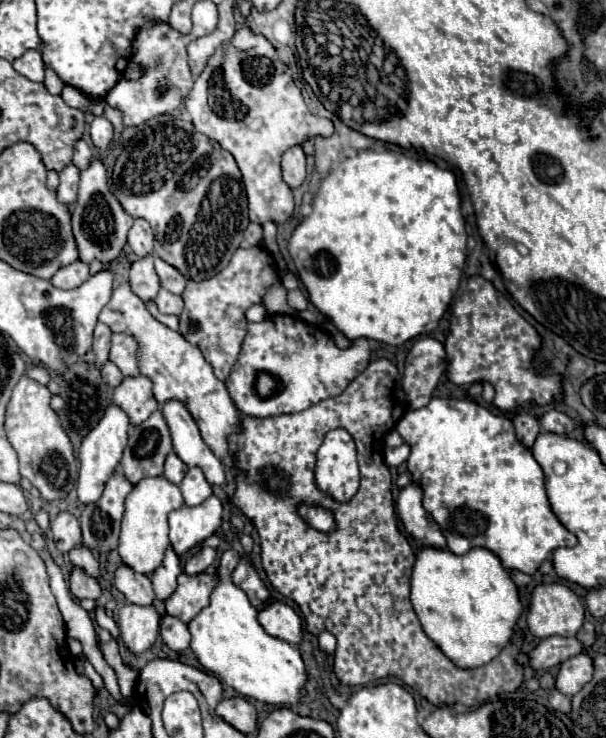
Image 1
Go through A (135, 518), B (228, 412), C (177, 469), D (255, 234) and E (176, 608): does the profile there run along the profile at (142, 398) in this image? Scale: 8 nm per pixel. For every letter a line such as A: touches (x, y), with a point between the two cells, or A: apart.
A: apart
B: touches (152, 387)
C: apart
D: apart
E: apart

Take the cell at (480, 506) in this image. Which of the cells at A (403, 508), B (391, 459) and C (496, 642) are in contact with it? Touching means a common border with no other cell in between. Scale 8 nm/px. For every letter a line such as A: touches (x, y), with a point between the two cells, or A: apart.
A: touches (429, 512)
B: touches (409, 451)
C: touches (484, 548)

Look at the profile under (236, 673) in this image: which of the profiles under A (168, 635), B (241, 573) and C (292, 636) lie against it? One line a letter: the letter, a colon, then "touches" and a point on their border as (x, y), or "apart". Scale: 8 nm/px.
A: touches (190, 635)
B: touches (241, 588)
C: touches (272, 633)

